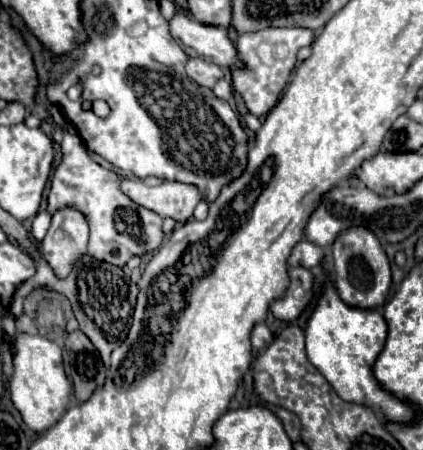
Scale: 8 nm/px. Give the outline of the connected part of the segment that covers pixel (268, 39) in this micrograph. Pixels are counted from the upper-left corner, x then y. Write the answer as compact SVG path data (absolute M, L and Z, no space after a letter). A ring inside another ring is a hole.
M268 27L260 33L244 33L238 37L236 49L242 61L242 69L232 69L232 85L242 95L248 111L256 117L266 115L278 101L288 77L296 65L296 53L300 47L312 45L314 31L310 29L276 29Z

